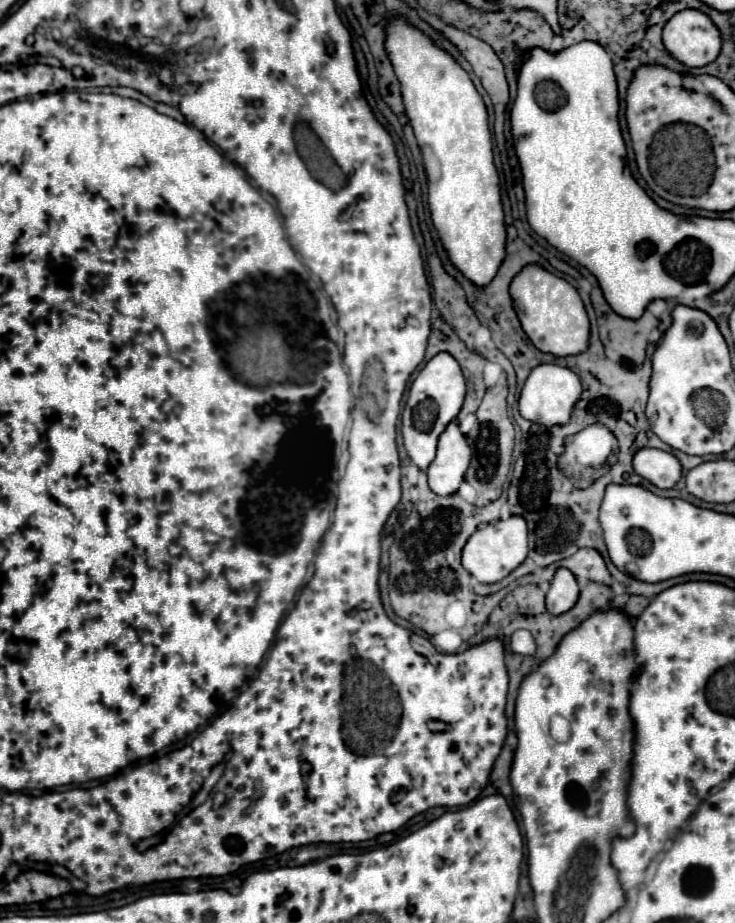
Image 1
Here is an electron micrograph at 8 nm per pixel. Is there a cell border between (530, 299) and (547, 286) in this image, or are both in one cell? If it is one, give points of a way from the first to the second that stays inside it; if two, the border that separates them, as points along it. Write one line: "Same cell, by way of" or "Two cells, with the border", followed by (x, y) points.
Same cell, by way of (528, 290)

